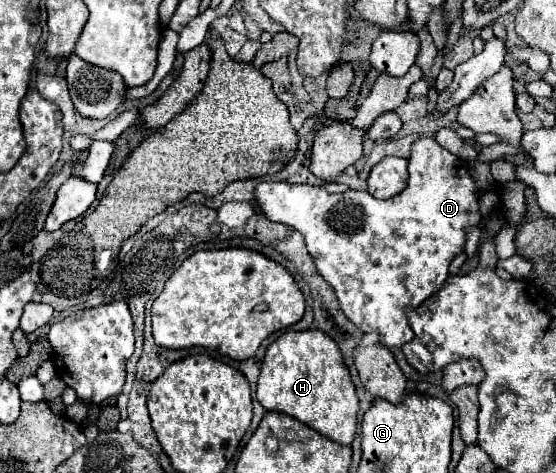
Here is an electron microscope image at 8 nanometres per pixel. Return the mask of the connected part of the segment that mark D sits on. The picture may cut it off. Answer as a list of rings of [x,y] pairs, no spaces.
[[[420,137],[418,141],[414,141],[412,145],[412,155],[408,159],[408,171],[410,171],[410,179],[408,179],[408,185],[402,193],[398,193],[396,197],[390,197],[386,201],[380,201],[380,199],[374,199],[368,191],[352,191],[348,189],[346,193],[338,193],[338,195],[330,195],[324,187],[320,185],[290,185],[290,183],[270,183],[270,181],[262,181],[256,185],[254,189],[254,201],[258,205],[258,209],[270,219],[270,221],[276,221],[276,223],[284,223],[288,227],[294,227],[296,231],[300,231],[304,235],[304,241],[306,241],[306,247],[308,247],[308,253],[312,255],[320,275],[334,287],[336,291],[336,297],[340,301],[340,307],[344,311],[344,315],[358,327],[362,329],[364,333],[376,333],[378,335],[378,341],[386,347],[402,347],[404,343],[412,341],[414,333],[408,325],[408,317],[406,317],[406,309],[416,309],[422,305],[422,301],[426,301],[430,295],[438,293],[438,289],[442,289],[446,277],[448,277],[448,265],[452,263],[452,259],[456,255],[460,255],[464,251],[464,245],[466,245],[466,235],[468,235],[468,229],[472,227],[478,227],[482,223],[484,217],[492,215],[501,204],[500,197],[497,196],[499,187],[492,187],[488,189],[478,189],[470,171],[468,171],[468,163],[462,161],[460,157],[456,157],[454,153],[450,153],[448,149],[444,149],[442,145],[436,143],[434,137]]]

